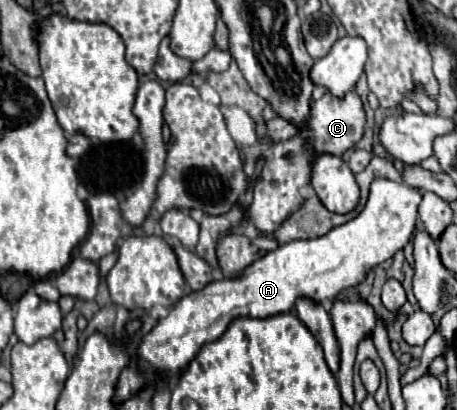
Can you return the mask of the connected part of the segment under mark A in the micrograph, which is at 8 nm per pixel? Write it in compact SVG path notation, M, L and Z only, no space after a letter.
M384 178L374 180L368 202L354 220L332 228L320 238L282 244L248 266L240 278L210 282L198 292L182 296L176 308L144 336L138 348L140 362L150 372L162 368L168 374L178 374L198 354L202 344L218 340L236 318L270 318L292 312L298 298L320 304L364 282L374 266L390 260L410 242L420 200L422 196L416 188Z

